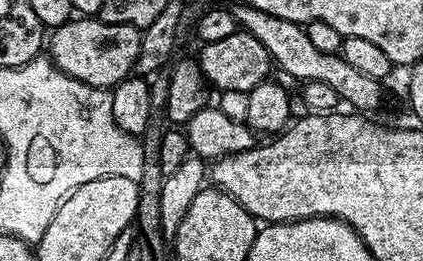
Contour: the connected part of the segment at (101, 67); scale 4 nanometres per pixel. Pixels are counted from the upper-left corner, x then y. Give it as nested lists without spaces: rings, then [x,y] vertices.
[[[74,16],[63,26],[53,27],[48,38],[48,57],[58,69],[68,76],[80,80],[89,86],[113,88],[125,78],[131,77],[132,71],[138,65],[138,53],[142,43],[142,30],[128,24],[108,24],[97,16]]]

